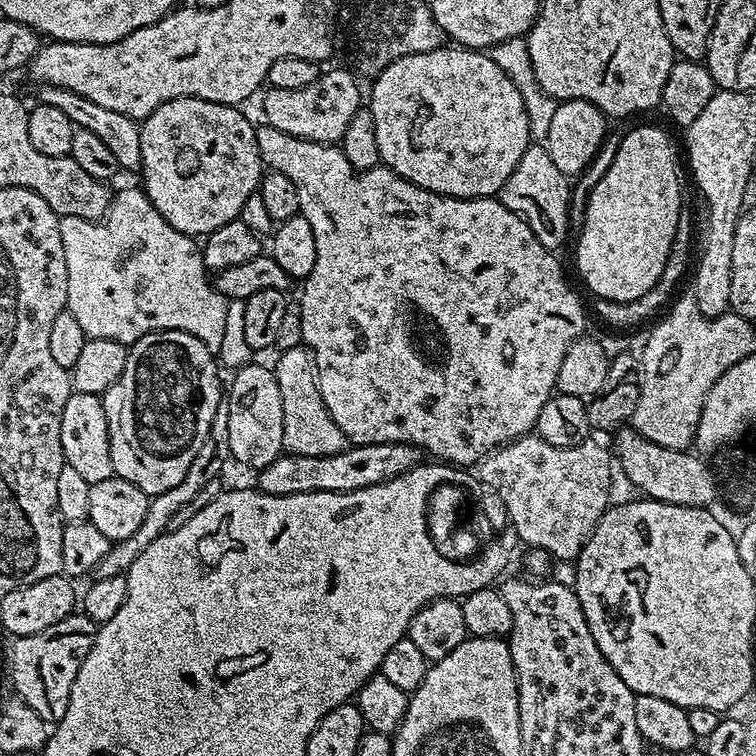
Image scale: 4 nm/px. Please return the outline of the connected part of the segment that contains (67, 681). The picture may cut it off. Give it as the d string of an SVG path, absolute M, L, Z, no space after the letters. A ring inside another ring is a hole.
M73 614L62 618L62 622L54 622L47 630L38 630L38 634L17 636L11 641L8 668L12 671L15 695L36 711L38 718L55 722L66 714L74 678L78 678L78 670L82 670L82 662L86 662L86 654L94 646L97 627L89 616Z

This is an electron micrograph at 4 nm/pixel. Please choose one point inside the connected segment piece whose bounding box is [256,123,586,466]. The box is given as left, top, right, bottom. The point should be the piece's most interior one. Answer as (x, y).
(436, 321)

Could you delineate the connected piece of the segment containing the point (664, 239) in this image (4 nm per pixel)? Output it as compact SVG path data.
M632 128L620 140L620 145L616 148L616 153L612 156L612 161L608 164L608 169L600 176L600 181L592 188L592 193L588 196L588 205L584 208L584 225L580 228L580 241L576 244L576 268L580 271L580 276L584 279L584 284L593 292L593 297L601 300L613 300L619 304L625 304L631 300L642 298L646 290L658 282L662 270L668 261L668 255L672 249L672 243L676 237L676 227L680 221L680 172L676 169L676 152L672 149L672 140L660 128Z

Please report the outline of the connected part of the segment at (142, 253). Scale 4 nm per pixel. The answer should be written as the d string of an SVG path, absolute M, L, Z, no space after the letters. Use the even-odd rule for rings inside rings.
M143 187L124 188L121 192L117 191L112 198L112 205L108 208L108 215L102 220L87 220L86 218L74 218L73 216L60 217L60 229L62 230L62 246L66 250L66 274L68 275L68 307L66 309L70 314L74 314L82 326L85 337L93 340L94 338L114 338L114 342L122 342L129 346L136 343L146 334L151 332L169 332L178 330L191 336L196 336L198 342L202 342L214 354L219 353L219 348L223 346L224 339L228 336L228 308L230 301L215 288L210 279L210 273L204 266L204 253L201 245L195 239L170 226L158 210L150 202L150 198L144 193Z

